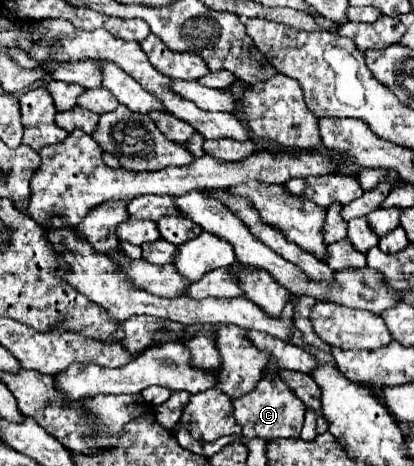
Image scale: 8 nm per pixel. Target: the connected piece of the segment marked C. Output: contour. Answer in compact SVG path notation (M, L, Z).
M263 376L253 392L233 400L233 408L235 408L235 420L243 426L243 436L247 438L261 436L267 440L299 438L303 428L303 416L307 412L303 402L285 384L281 384L277 376L269 376L269 378Z

